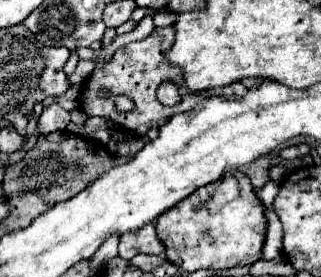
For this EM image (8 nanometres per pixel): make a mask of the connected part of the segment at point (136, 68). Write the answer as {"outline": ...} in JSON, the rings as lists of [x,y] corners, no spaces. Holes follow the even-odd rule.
{"outline":[[[174,26],[156,28],[146,40],[132,42],[132,44],[126,44],[126,46],[118,48],[108,64],[96,64],[92,76],[86,80],[86,88],[82,90],[82,98],[80,98],[82,110],[88,116],[108,118],[114,124],[144,136],[150,128],[164,126],[164,122],[168,122],[168,118],[172,118],[172,114],[186,112],[192,106],[196,106],[202,98],[206,98],[206,94],[214,96],[216,94],[214,90],[196,92],[196,94],[192,94],[190,90],[182,90],[182,102],[178,106],[164,106],[164,104],[158,102],[156,90],[158,90],[160,82],[164,82],[164,80],[178,82],[178,78],[180,78],[180,70],[176,70],[176,66],[168,66],[168,60],[164,60],[164,52],[168,52],[168,46],[172,46],[174,38],[176,38]],[[102,90],[106,92],[106,96],[100,96]],[[122,94],[128,96],[134,102],[134,110],[130,112],[130,118],[120,118],[120,112],[116,108],[114,96],[122,96]]]}

